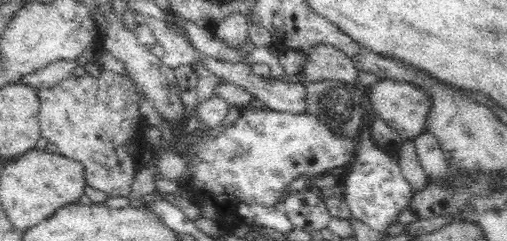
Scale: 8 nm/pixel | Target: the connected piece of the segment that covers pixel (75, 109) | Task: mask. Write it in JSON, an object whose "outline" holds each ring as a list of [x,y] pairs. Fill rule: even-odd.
{"outline":[[[102,72],[100,78],[70,76],[56,88],[36,90],[39,101],[41,136],[55,144],[64,158],[77,159],[85,167],[85,183],[104,195],[126,196],[138,172],[133,156],[128,154],[124,142],[138,134],[134,124],[138,120],[138,92],[132,79]]]}

